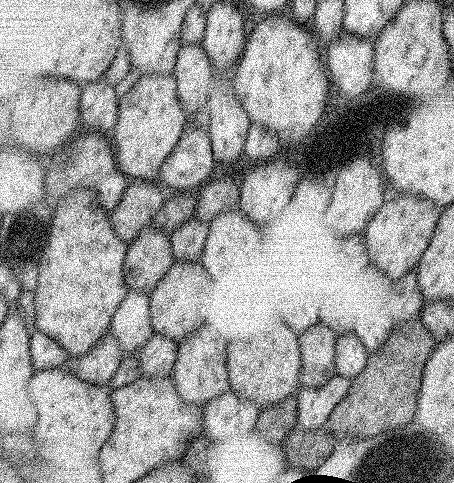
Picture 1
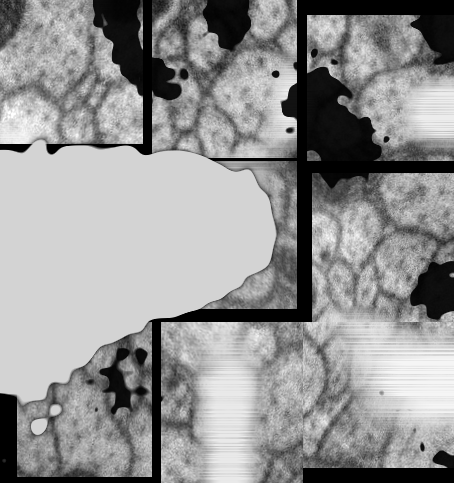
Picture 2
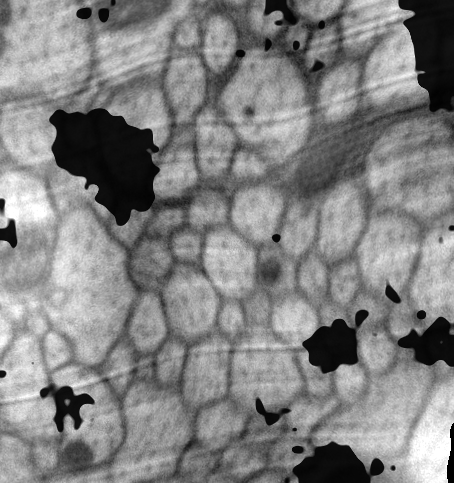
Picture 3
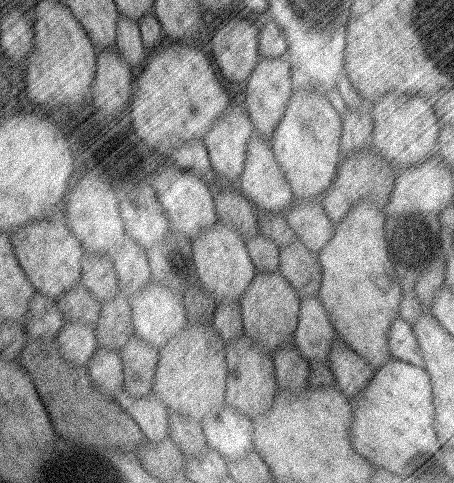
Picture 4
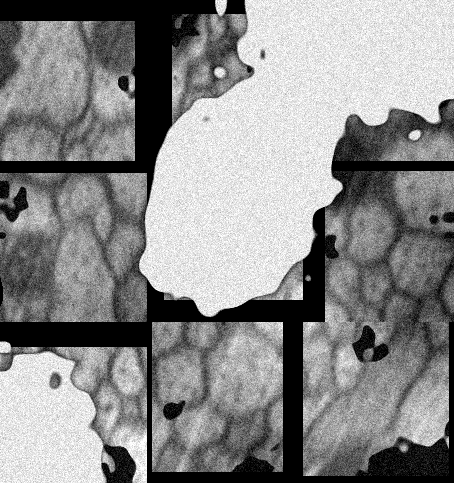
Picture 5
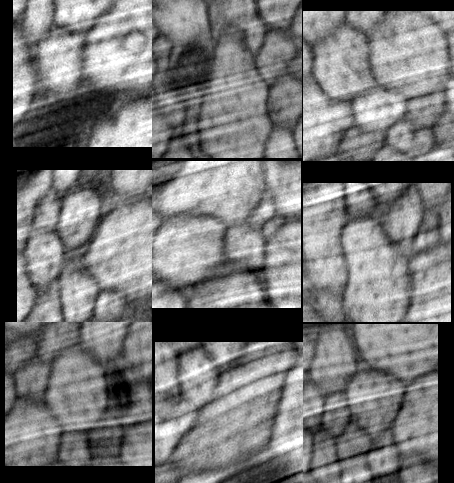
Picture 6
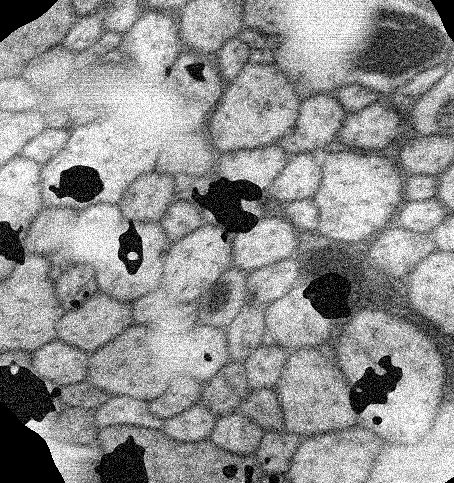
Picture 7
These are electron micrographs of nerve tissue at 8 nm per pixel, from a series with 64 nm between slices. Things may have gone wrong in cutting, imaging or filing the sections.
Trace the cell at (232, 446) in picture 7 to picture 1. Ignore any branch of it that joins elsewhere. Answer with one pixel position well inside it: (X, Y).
(372, 326)

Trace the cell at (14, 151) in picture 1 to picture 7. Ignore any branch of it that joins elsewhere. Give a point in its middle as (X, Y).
(152, 41)

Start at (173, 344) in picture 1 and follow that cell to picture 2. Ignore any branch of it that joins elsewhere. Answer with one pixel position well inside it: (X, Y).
(169, 411)

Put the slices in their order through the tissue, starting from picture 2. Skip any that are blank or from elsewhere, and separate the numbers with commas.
2, 7, 5, 3, 4, 6, 1

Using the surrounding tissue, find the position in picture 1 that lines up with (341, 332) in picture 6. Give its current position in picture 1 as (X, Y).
(366, 166)

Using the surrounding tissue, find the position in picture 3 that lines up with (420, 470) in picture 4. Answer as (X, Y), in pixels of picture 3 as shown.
(79, 460)

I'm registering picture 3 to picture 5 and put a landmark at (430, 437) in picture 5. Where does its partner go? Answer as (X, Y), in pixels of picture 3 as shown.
(438, 474)

